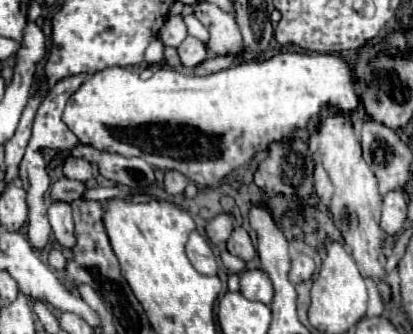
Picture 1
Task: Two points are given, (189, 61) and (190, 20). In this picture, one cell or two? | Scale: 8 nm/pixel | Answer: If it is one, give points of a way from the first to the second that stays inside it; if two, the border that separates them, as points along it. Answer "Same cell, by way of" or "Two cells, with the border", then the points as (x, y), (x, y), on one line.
Two cells, with the border (188, 35), (198, 38), (199, 40), (201, 40), (201, 42), (203, 42), (203, 44), (206, 45)

